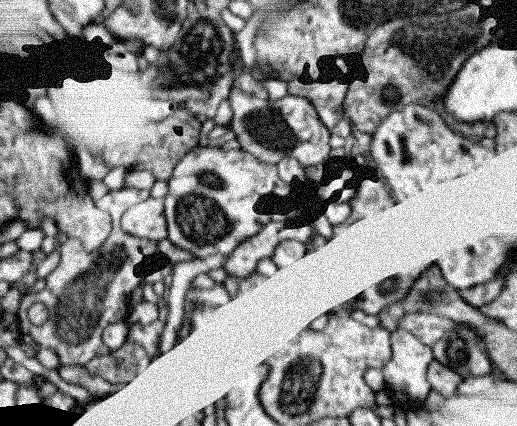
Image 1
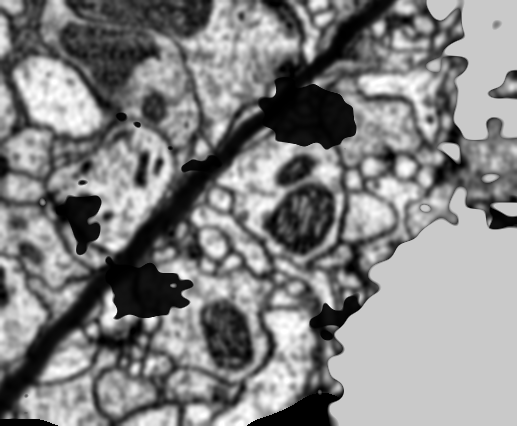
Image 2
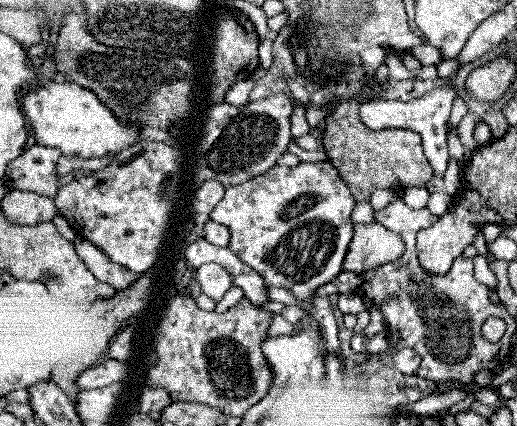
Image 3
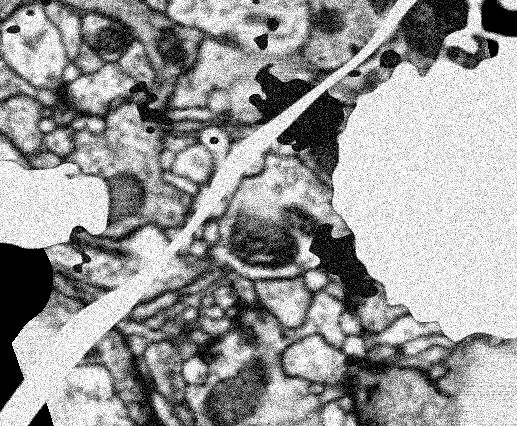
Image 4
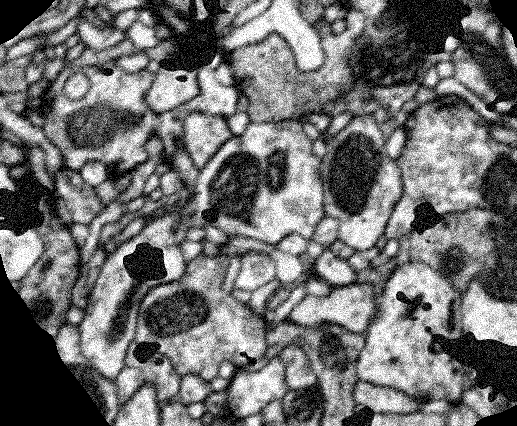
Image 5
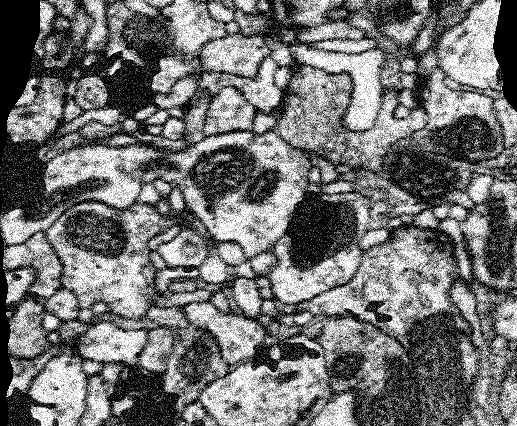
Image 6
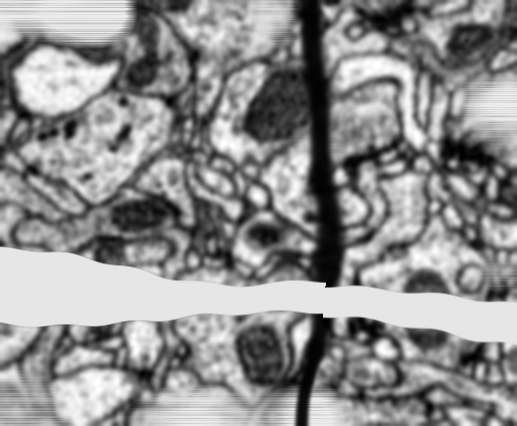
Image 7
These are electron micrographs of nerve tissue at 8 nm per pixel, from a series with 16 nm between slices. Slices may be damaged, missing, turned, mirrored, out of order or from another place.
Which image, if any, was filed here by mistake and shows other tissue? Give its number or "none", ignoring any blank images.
none

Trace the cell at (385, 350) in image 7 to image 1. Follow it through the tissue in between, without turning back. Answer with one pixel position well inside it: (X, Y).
(114, 336)

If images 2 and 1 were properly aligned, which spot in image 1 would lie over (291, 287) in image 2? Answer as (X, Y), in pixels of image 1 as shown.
(209, 280)

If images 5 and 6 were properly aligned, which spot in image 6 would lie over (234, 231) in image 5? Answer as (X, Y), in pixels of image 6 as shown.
(193, 206)

